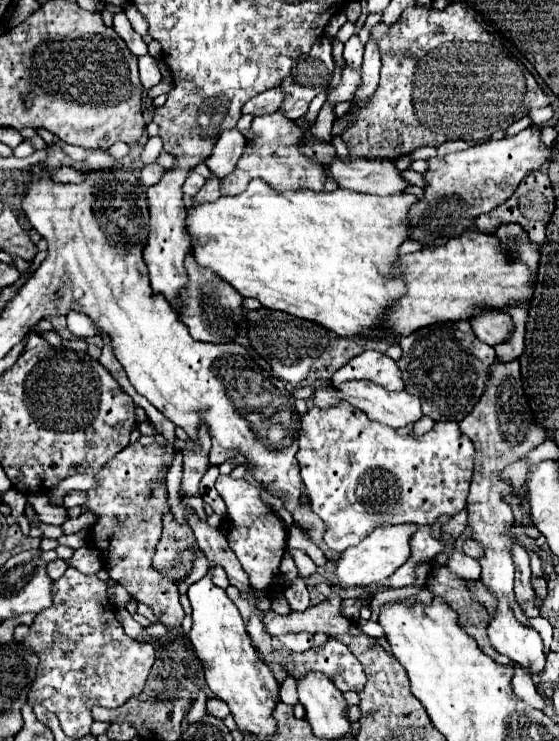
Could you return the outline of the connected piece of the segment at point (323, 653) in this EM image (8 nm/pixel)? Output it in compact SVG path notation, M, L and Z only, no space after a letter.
M328 638L324 646L312 646L302 654L290 652L282 666L296 682L306 672L322 672L334 682L340 692L362 692L362 688L366 686L366 674L362 664L336 638Z

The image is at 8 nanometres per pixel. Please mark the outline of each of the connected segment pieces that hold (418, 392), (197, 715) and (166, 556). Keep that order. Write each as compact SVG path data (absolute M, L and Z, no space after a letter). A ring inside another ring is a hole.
M470 322L458 324L434 324L400 338L402 358L396 362L402 370L406 392L420 398L422 414L432 420L460 422L472 412L474 404L486 390L488 370L496 360L492 346L476 338Z
M198 692L198 700L194 702L194 706L190 708L190 712L186 716L188 724L196 724L196 722L200 722L204 718L204 714L206 714L206 708L204 708L206 702L204 700L206 700L206 692Z
M171 511L166 512L162 520L164 533L156 546L152 562L158 572L164 573L172 582L178 584L191 573L195 558L192 551L199 546L190 526L174 522Z

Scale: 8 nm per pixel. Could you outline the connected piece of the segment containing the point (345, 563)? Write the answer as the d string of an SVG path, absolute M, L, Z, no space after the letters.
M394 524L378 526L370 536L360 544L342 552L342 558L336 564L336 578L342 588L366 588L366 586L384 586L386 580L410 558L410 538L418 530L418 524Z

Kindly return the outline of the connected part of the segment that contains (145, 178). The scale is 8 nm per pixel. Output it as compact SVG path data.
M148 164L148 166L144 166L142 168L142 172L140 172L140 180L142 180L142 184L144 186L154 186L162 176L164 176L164 168L162 166L158 166L158 164Z

